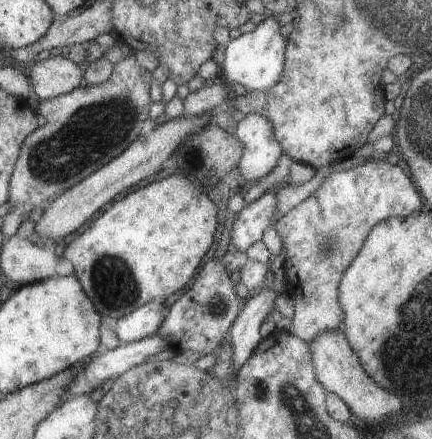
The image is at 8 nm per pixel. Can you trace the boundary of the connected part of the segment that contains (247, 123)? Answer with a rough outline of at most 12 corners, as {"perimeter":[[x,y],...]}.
{"perimeter":[[261,114],[237,116],[243,146],[238,170],[246,184],[271,173],[281,154]]}

